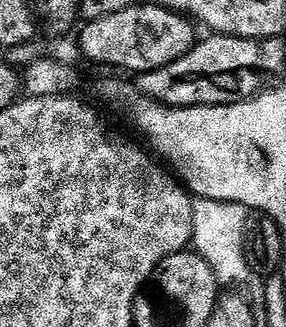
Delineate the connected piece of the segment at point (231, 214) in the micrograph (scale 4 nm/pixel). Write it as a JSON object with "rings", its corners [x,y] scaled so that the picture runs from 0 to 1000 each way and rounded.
{"rings":[[[678,609],[671,755],[738,813],[762,872],[787,887],[829,887],[878,847],[864,725],[878,682],[874,639],[843,624],[797,624],[762,612]]]}

